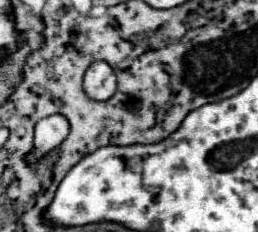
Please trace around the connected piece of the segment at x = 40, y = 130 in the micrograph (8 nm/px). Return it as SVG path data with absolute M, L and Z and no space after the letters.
M49 115L35 125L35 149L25 157L29 165L39 161L51 149L59 147L69 133L69 121L63 115Z

